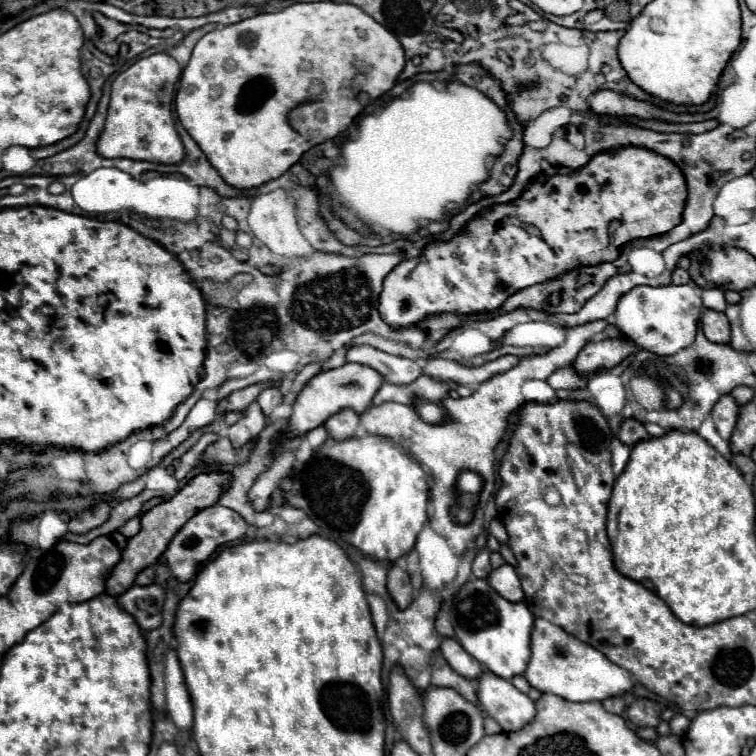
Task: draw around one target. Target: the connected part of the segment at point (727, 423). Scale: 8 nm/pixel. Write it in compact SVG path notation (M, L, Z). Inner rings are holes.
M724 395L718 399L718 403L712 407L712 419L716 423L716 429L724 441L732 437L732 431L736 427L740 405L734 401L732 395Z

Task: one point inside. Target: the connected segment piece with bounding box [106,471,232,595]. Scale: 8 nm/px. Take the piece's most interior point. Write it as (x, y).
(161, 523)

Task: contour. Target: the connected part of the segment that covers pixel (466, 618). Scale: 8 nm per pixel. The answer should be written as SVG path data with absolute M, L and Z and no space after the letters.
M472 577L454 595L450 621L460 645L486 669L504 679L524 673L530 659L530 631L534 623L534 615L526 603L506 601L488 585L486 579Z

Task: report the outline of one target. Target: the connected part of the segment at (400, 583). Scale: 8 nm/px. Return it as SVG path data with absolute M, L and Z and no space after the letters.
M392 565L388 571L388 591L392 595L392 599L396 601L398 609L406 609L412 603L412 585L410 585L410 577L408 573L398 567Z

